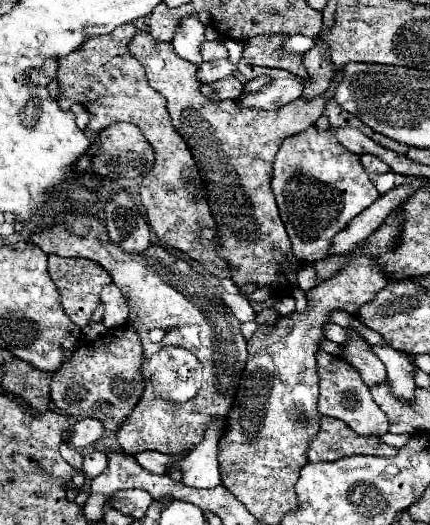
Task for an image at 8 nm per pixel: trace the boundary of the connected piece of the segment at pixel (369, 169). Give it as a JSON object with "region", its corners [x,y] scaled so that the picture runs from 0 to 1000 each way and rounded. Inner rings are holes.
{"region":[[[844,293],[840,312],[844,312],[844,320],[849,320],[849,328],[858,335],[881,335],[881,331],[905,328],[905,316],[891,305],[881,305],[877,297],[867,297],[867,293]]]}

